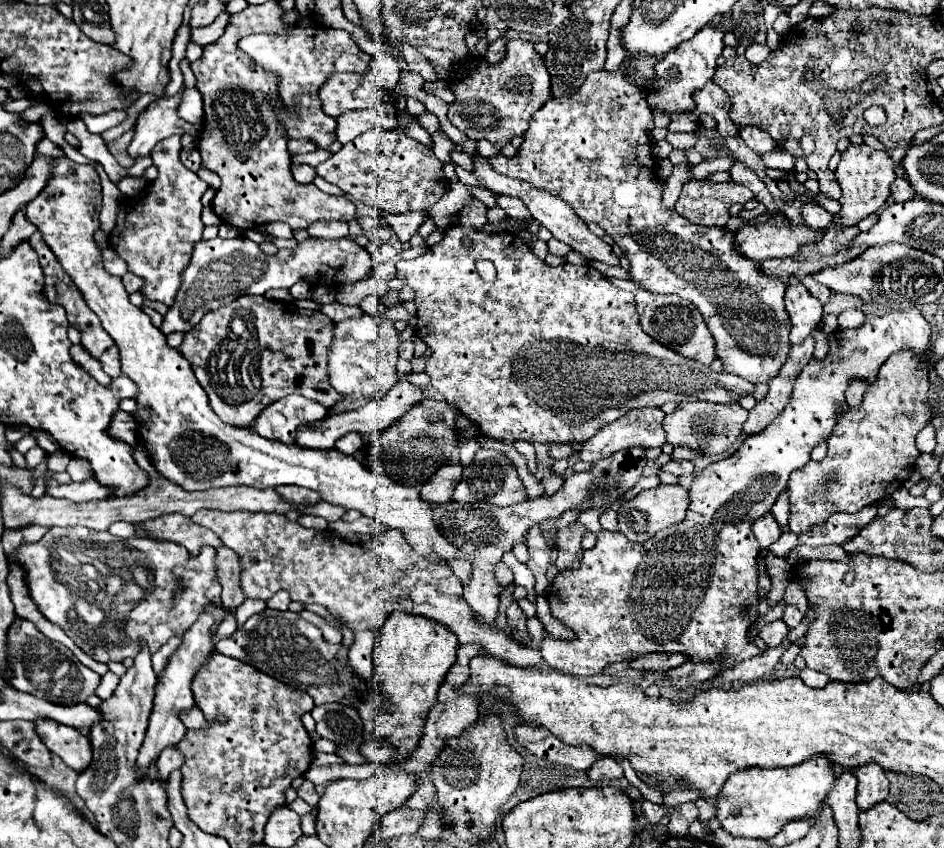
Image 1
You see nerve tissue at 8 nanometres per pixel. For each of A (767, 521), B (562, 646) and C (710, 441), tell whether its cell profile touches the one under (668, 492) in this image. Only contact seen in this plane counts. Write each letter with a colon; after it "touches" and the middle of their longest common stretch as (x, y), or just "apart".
A: apart
B: touches (659, 530)
C: apart

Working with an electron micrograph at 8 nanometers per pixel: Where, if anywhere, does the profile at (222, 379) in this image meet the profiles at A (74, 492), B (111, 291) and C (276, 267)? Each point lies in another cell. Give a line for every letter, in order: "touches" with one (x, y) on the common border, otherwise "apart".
A: apart
B: touches (207, 394)
C: touches (221, 306)

